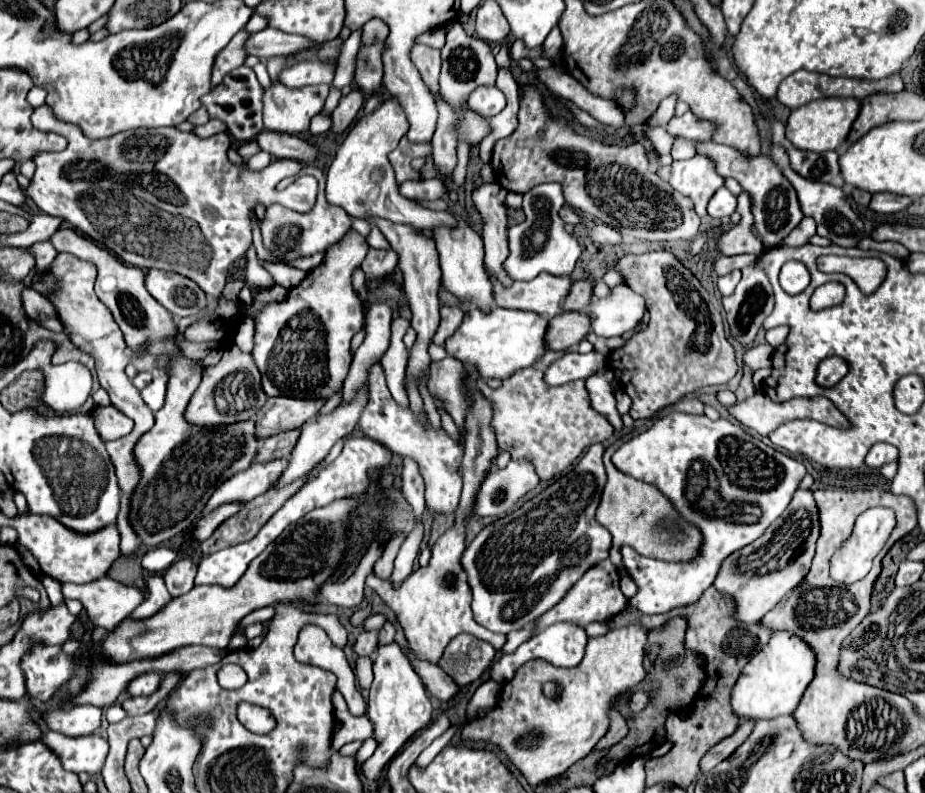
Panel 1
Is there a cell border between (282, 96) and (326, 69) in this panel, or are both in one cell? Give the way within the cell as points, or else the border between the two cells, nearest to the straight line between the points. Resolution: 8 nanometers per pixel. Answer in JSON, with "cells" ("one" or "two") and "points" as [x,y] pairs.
{"cells":"two","points":[[294,63],[293,66],[284,69],[279,74],[279,80],[285,86],[300,88],[324,83],[331,84]]}

